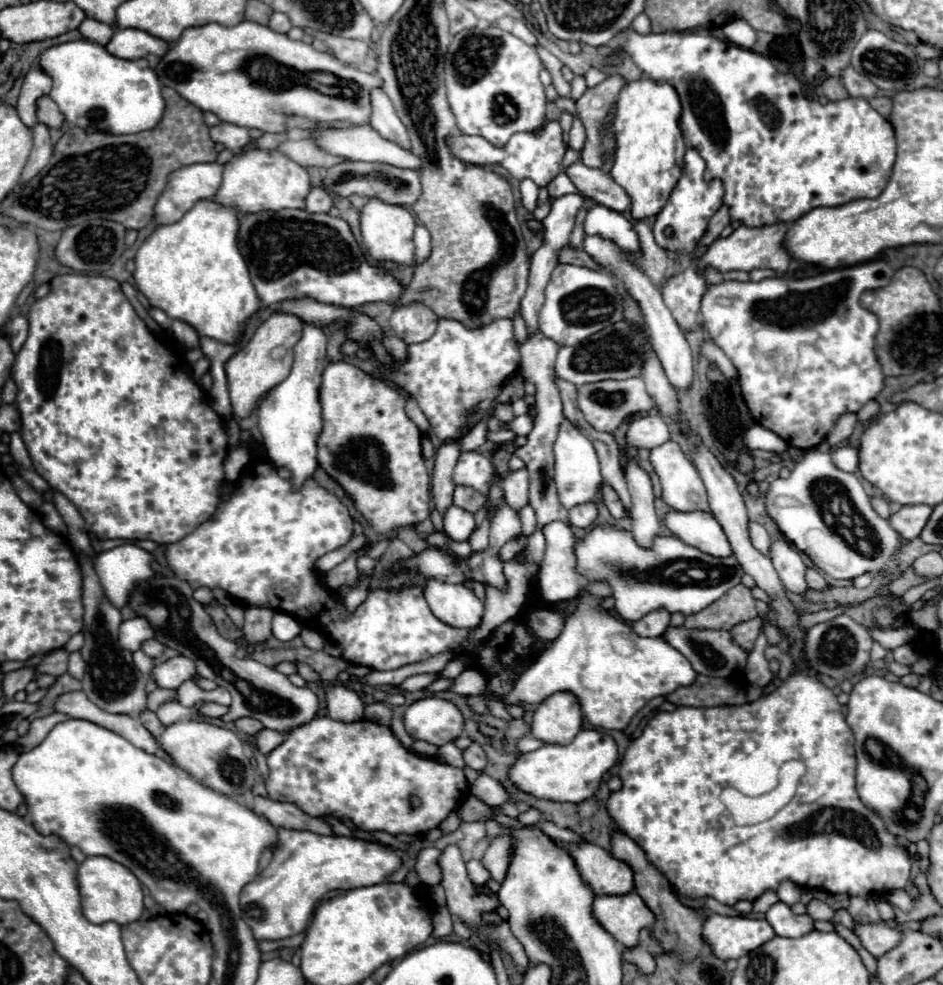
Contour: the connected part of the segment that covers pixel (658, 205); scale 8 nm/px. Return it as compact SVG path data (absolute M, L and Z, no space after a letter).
M638 79L622 87L616 107L614 133L618 149L610 175L630 195L634 219L658 215L682 175L682 161L686 153L686 143L680 129L682 103L678 101L676 89L668 81Z

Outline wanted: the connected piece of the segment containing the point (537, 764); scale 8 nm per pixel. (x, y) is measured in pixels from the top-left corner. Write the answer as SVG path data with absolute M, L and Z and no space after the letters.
M582 729L568 745L544 745L532 753L524 753L510 769L510 777L518 789L550 801L582 803L596 795L604 773L618 763L616 741L598 729Z

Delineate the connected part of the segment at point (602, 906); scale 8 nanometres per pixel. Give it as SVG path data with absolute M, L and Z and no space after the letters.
M638 893L596 895L592 911L598 923L624 947L638 945L638 933L654 925L654 913L642 905Z

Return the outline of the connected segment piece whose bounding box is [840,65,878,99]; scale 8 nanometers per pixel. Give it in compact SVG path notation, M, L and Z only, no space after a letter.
M848 65L844 67L842 71L842 85L846 87L846 91L850 93L850 97L864 97L864 99L870 99L876 95L878 87L868 79L868 77L862 77L860 73L854 73L854 69Z

